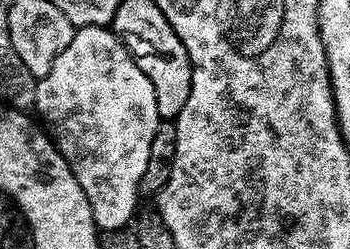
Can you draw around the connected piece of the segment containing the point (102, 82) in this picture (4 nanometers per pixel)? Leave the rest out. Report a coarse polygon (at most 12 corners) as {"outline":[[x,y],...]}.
{"outline":[[80,27],[34,111],[96,227],[126,227],[160,122],[110,27]]}

